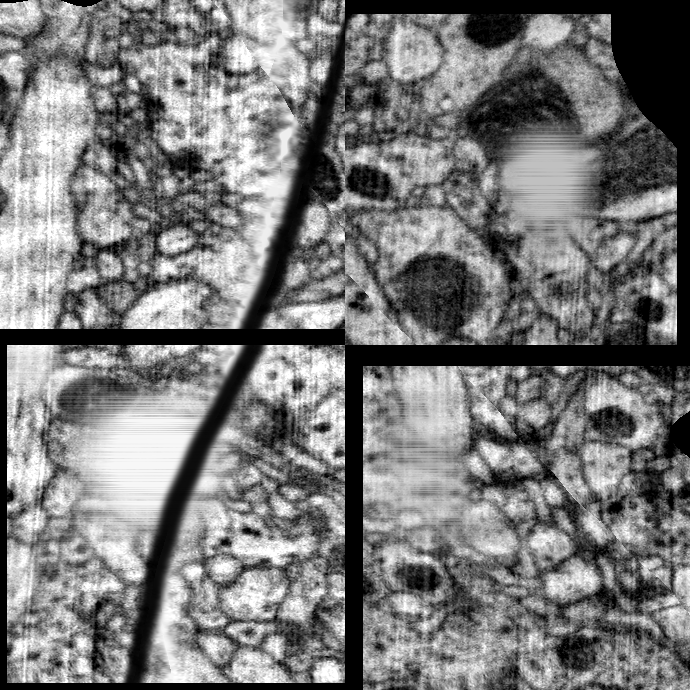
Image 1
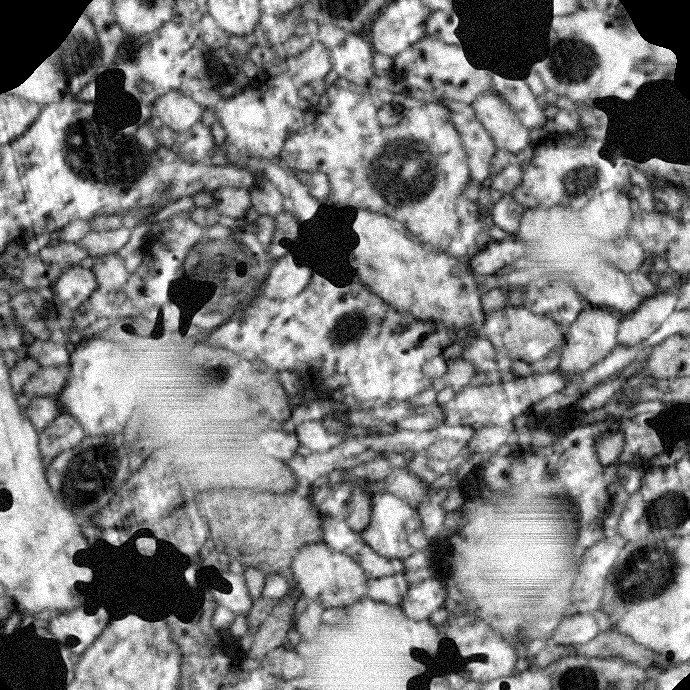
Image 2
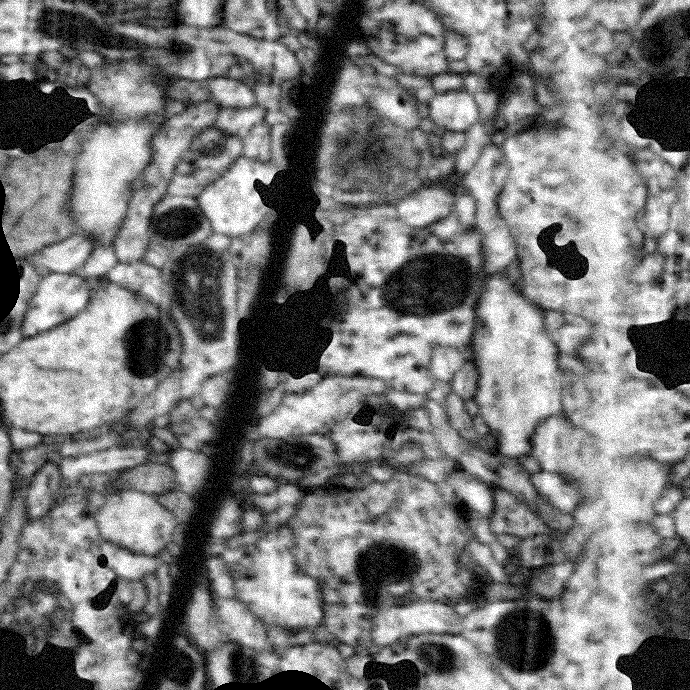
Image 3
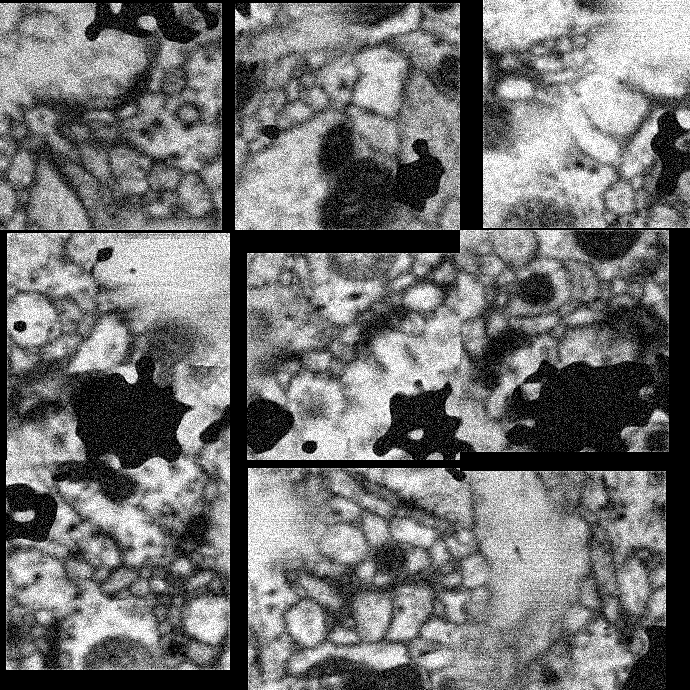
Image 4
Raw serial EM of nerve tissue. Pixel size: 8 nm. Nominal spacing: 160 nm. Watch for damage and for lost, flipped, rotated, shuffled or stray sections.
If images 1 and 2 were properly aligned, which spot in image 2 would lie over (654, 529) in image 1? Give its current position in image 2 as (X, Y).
(679, 241)

